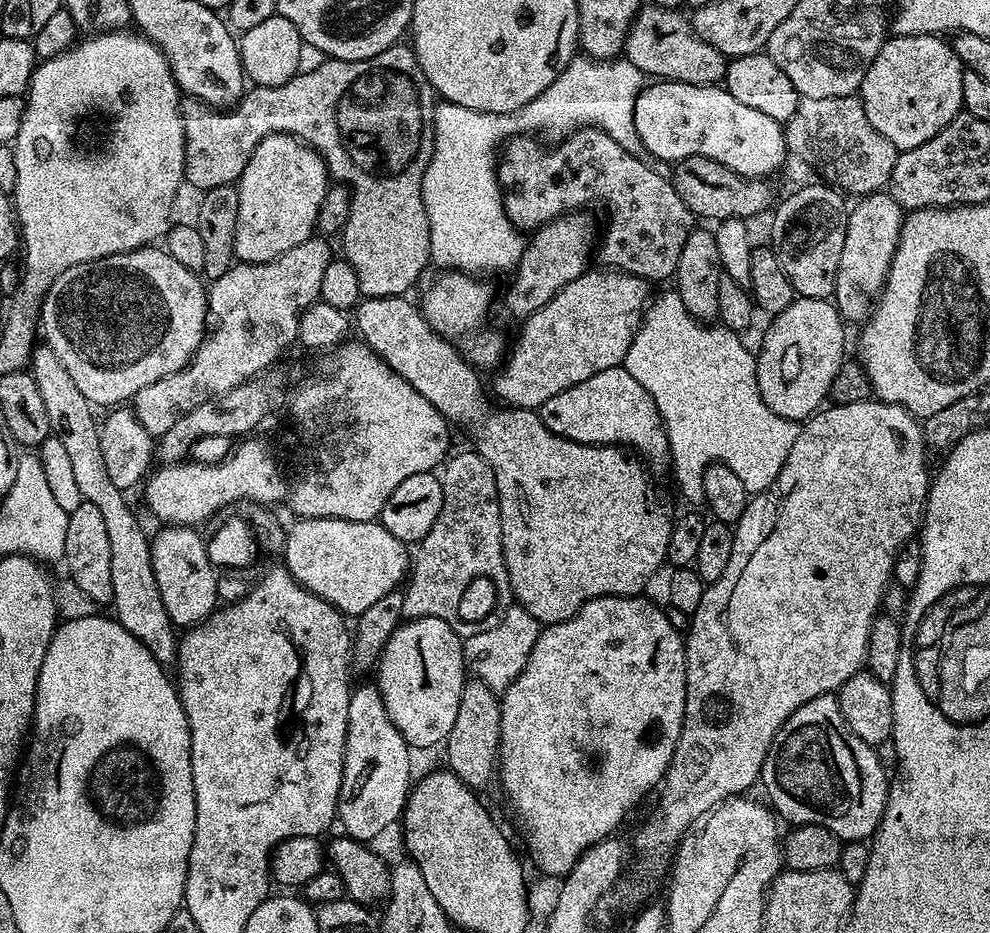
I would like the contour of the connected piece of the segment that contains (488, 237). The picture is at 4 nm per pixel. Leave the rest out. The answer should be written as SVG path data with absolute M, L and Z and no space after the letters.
M577 54L566 66L566 70L562 70L562 74L558 74L558 78L554 78L554 82L550 82L550 86L546 86L546 90L542 90L542 94L538 94L538 98L534 98L530 102L526 102L526 106L522 106L513 112L503 112L502 114L494 114L493 112L483 112L482 110L470 110L466 106L458 106L454 102L441 99L434 108L434 148L432 157L426 166L426 174L422 178L422 202L426 206L426 218L430 222L430 250L432 251L431 263L437 264L440 270L455 270L457 272L466 272L469 274L484 274L480 272L504 272L515 269L522 258L522 250L526 243L525 237L521 235L518 229L511 224L508 216L504 213L504 197L499 180L496 179L496 165L498 163L498 149L505 142L512 139L513 136L521 134L538 134L536 132L549 132L555 138L563 137L565 134L575 132L577 128L594 127L601 128L610 138L617 140L622 147L629 150L640 148L640 139L636 133L634 126L634 104L638 98L638 94L646 87L646 74L642 70L638 70L638 66L634 66L634 62L630 62L627 58L613 58L611 60L594 60L591 56Z

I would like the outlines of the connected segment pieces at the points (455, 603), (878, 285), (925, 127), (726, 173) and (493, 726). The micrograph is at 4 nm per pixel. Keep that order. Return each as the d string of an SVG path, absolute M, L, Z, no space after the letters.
M475 450L460 452L443 465L440 485L442 486L442 510L430 526L430 534L415 545L414 559L410 564L410 577L406 582L402 614L404 620L418 618L442 618L460 637L467 638L498 626L502 618L513 607L514 597L502 550L502 518L498 502L498 486L494 482L494 470Z
M884 190L859 197L851 205L834 293L835 306L845 321L863 322L872 315L872 309L884 290L884 283L888 281L890 262L900 241L905 215L905 209Z
M939 35L892 36L885 39L882 50L878 50L874 62L870 62L870 70L866 70L866 78L862 78L858 95L874 130L878 130L882 138L890 138L898 150L910 149L930 141L962 111L962 74L965 71L951 43Z
M691 156L679 161L675 168L676 173L670 176L672 185L678 190L678 198L682 198L682 202L686 202L692 211L693 217L700 219L701 216L711 222L739 220L753 218L759 212L767 213L773 207L772 188L768 185L771 183L767 179L749 180L747 176L740 176L724 164L705 156Z
M472 678L462 690L462 702L458 702L458 718L454 718L454 730L446 741L447 767L464 784L473 790L481 790L498 776L500 759L500 696L481 680Z

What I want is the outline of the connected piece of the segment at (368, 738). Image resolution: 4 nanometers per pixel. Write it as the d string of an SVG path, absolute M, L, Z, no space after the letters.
M375 683L353 687L342 786L336 807L336 820L342 824L345 835L369 843L381 829L403 817L404 804L414 783L411 755L407 742L386 714L382 694Z

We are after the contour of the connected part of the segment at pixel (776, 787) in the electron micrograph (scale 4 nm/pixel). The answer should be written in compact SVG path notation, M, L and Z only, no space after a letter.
M829 694L827 696L819 696L810 702L806 702L802 706L798 706L798 710L794 710L794 714L790 714L790 718L786 718L786 722L778 730L778 734L774 738L774 742L766 754L766 762L760 771L760 780L762 781L762 785L764 784L765 790L768 791L769 798L767 797L767 799L770 801L771 807L774 809L775 815L779 817L781 821L789 820L789 825L792 826L820 824L826 830L830 830L834 833L835 836L839 836L841 841L864 842L875 833L876 828L880 825L880 819L886 810L886 802L888 801L890 776L889 773L884 773L884 764L880 761L878 753L880 752L877 751L875 747L862 741L858 734L854 734L854 730L850 730L850 726L846 722L846 718L840 709L840 701L835 695Z

